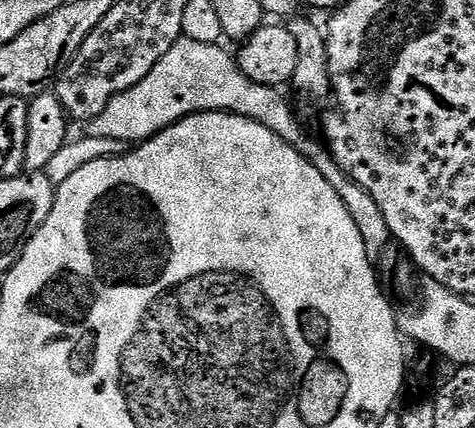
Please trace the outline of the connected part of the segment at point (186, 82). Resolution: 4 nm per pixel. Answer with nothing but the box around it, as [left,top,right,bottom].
[85,38,389,257]

